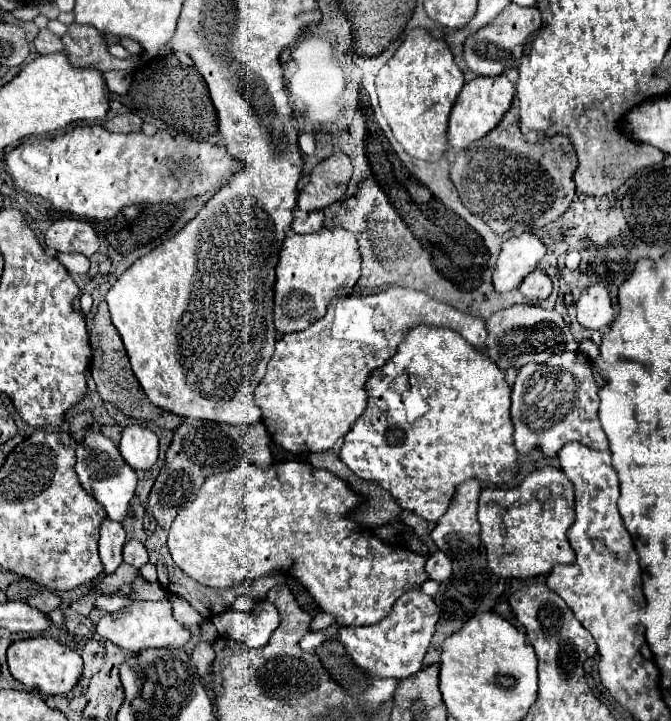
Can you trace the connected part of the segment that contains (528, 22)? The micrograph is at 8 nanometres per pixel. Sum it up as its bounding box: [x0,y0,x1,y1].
[462,3,542,75]

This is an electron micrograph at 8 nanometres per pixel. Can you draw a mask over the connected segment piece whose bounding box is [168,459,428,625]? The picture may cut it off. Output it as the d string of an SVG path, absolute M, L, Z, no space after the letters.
M244 459L234 469L208 477L196 499L180 509L174 525L170 527L168 549L174 563L202 585L224 589L254 581L278 569L294 575L322 611L336 615L338 623L374 625L388 615L402 593L420 589L420 585L428 579L424 573L426 557L410 549L384 545L384 541L368 533L366 527L350 521L348 512L361 502L362 499L330 471L316 469L300 461L258 469Z

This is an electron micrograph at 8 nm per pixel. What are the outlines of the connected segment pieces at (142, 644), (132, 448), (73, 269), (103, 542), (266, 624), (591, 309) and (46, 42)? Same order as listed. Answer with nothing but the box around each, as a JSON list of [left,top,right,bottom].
[[96,599,190,651],[118,425,158,471],[58,253,90,275],[100,517,126,573],[212,601,278,649],[576,285,614,329],[34,29,64,55]]

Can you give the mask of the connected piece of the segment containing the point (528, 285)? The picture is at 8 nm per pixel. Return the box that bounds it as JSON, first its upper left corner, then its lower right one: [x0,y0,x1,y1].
[520,269,552,301]

